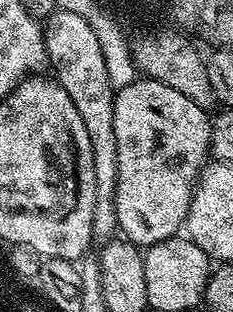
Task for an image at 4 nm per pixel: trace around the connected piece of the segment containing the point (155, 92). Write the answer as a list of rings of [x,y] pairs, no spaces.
[[[147,77],[135,78],[133,83],[127,87],[117,88],[114,97],[114,112],[112,113],[112,129],[115,131],[115,151],[116,151],[116,169],[118,170],[118,180],[116,181],[115,191],[115,217],[116,227],[129,242],[145,249],[156,245],[165,239],[173,239],[179,234],[180,228],[185,224],[186,214],[190,208],[190,198],[194,195],[194,189],[198,181],[198,176],[202,173],[202,168],[206,165],[206,160],[210,153],[210,132],[212,130],[212,119],[200,105],[195,101],[184,97],[183,93],[178,93],[176,89],[169,88],[162,84],[160,80]]]

